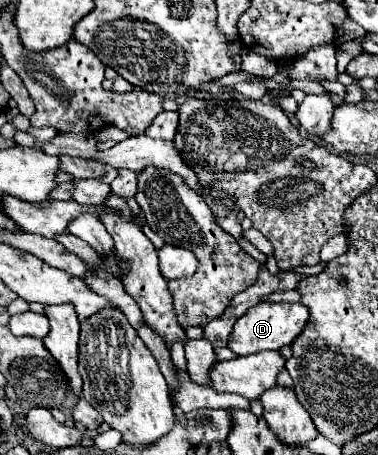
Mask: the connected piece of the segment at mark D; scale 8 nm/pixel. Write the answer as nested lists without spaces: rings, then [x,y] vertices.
[[[259,302],[251,310],[247,310],[233,326],[233,334],[229,338],[229,348],[239,356],[249,356],[261,350],[279,350],[281,346],[291,344],[303,330],[309,320],[307,306],[303,304],[287,304],[287,302]]]

